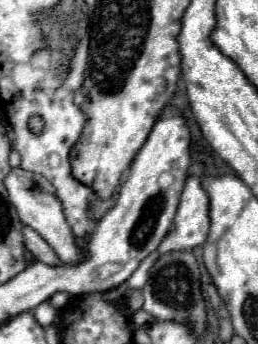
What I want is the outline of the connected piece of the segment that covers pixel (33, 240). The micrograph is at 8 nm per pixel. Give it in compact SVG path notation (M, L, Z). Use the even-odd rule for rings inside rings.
M23 227L23 235L25 235L27 249L35 255L37 261L47 263L51 267L59 267L61 265L61 259L55 255L55 251L35 231L31 231L31 227Z

